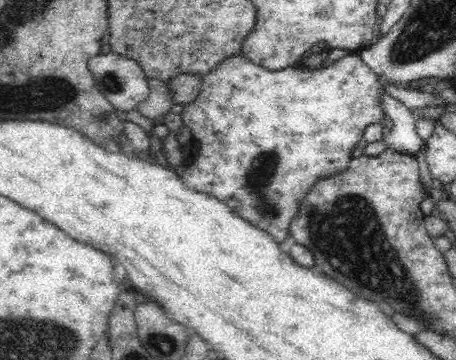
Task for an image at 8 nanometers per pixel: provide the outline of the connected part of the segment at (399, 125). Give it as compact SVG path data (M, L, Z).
M384 83L380 86L379 94L382 94L383 116L392 120L394 129L389 132L386 138L367 144L363 154L370 157L378 156L384 150L395 150L422 159L425 144L416 133L415 114L399 99L392 97L384 87Z

